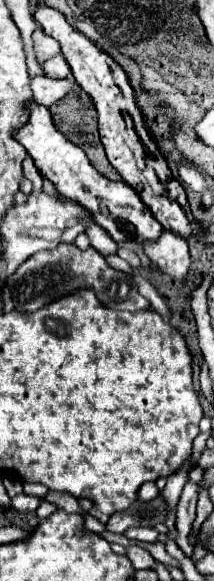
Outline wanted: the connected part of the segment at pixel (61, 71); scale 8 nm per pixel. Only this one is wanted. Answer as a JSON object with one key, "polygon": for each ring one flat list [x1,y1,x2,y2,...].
{"polygon":[[56,56,52,60,48,60,48,64,44,64,44,72,48,78,66,78,70,76,70,66,64,60,64,56]]}

